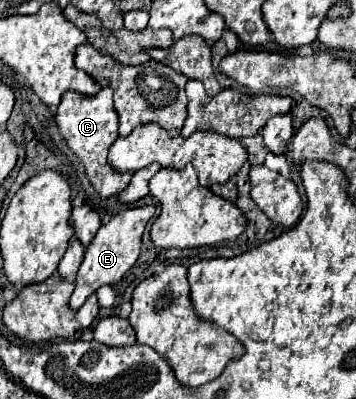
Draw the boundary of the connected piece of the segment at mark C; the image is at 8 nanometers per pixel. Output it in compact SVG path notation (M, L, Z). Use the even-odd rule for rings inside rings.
M102 88L94 96L82 96L82 94L72 92L72 90L64 92L62 102L58 106L58 112L56 112L56 124L58 124L60 132L62 132L62 136L66 138L68 146L76 152L76 156L84 164L88 180L94 184L94 188L100 192L102 198L114 196L114 194L122 192L130 184L132 172L120 174L110 164L106 168L108 148L118 138L118 114L116 114L114 104L112 104L112 90L110 88Z

